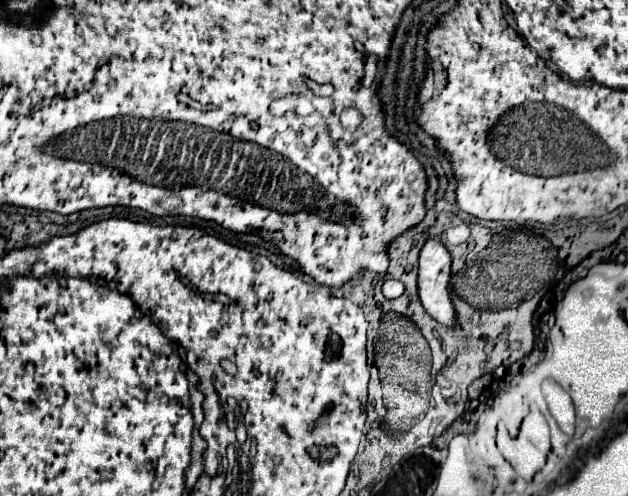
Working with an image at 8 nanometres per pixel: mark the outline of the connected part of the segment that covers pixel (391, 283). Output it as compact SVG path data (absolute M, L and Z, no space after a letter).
M389 278L389 280L383 282L383 296L389 298L389 300L399 298L399 296L403 294L403 290L405 290L405 286L403 286L403 282L399 282L399 280Z

